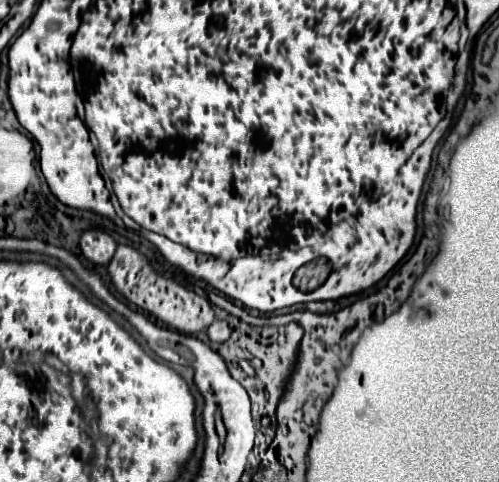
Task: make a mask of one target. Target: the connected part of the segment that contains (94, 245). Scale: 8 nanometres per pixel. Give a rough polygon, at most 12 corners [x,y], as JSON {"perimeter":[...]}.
{"perimeter":[[86,231],[80,249],[90,263],[108,265],[116,243],[104,231]]}

